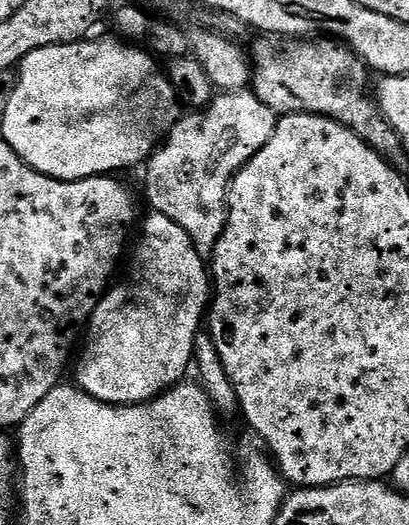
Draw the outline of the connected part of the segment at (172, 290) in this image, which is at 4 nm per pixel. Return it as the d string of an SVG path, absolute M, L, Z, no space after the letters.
M156 211L150 214L139 225L141 246L133 257L130 281L114 284L95 307L84 338L85 350L77 365L77 388L108 405L141 405L178 384L188 369L190 372L195 339L202 332L211 304L211 273L206 258L205 261L201 258L198 246L189 238L189 232L167 219L167 215Z

